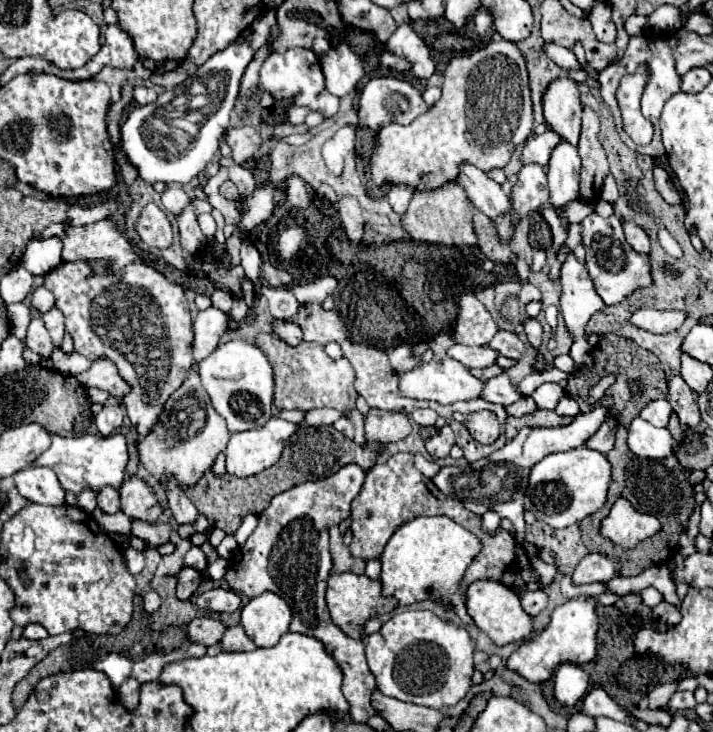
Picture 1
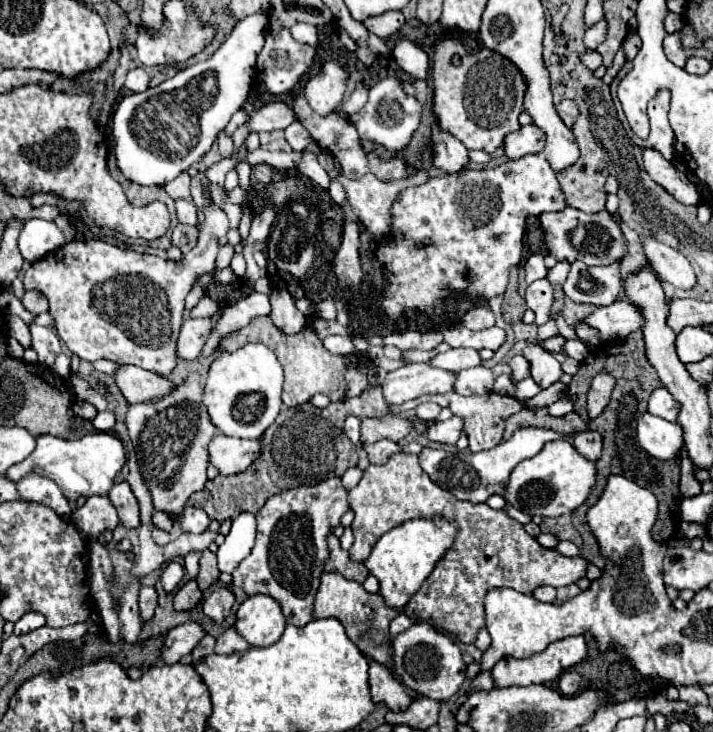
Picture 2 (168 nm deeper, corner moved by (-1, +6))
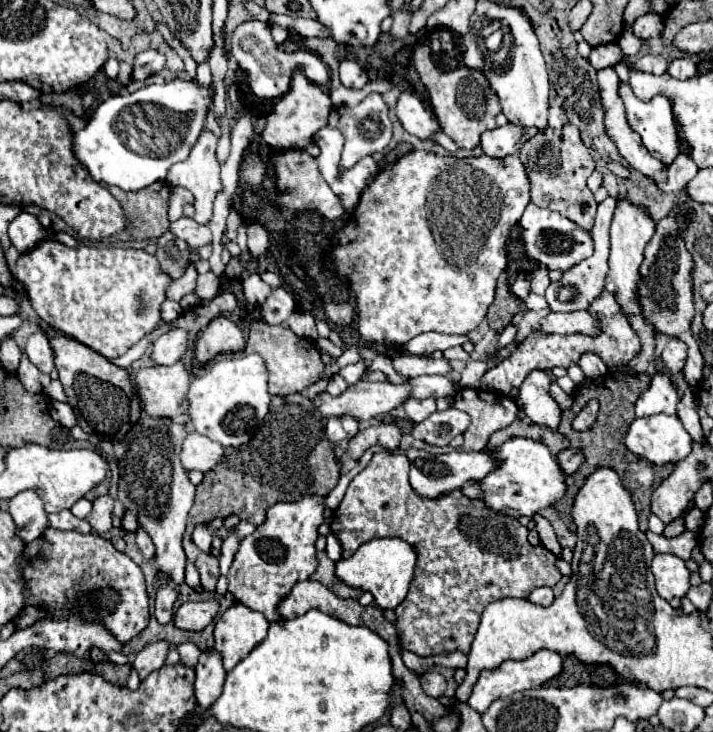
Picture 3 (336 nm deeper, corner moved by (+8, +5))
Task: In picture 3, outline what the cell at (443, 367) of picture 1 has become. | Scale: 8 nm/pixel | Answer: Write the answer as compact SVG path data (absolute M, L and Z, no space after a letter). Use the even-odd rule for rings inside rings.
M358 381L354 387L348 387L340 397L324 393L320 397L318 409L326 417L342 417L344 413L368 421L376 415L390 413L400 407L410 397L410 383L390 383L390 381Z

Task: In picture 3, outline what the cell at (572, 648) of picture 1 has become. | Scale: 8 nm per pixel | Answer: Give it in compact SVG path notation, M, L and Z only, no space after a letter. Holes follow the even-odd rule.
M542 649L542 651L536 651L532 657L528 659L522 659L522 661L504 661L498 669L494 671L482 671L476 685L474 685L474 691L468 699L468 705L478 711L478 713L484 713L490 703L494 699L500 699L500 697L508 697L516 691L526 691L526 689L534 689L534 687L540 687L542 683L546 683L548 679L556 677L560 671L562 671L562 661L564 657L556 651L548 651L548 649Z

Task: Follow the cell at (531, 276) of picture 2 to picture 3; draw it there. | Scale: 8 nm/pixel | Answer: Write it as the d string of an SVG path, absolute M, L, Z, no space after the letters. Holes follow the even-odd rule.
M522 271L522 273L518 275L518 279L516 279L514 285L512 285L512 293L518 295L520 299L524 299L524 297L530 293L530 273Z

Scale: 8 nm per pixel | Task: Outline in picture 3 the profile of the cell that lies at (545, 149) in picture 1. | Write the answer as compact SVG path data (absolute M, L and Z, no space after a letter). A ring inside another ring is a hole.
M504 125L504 127L496 127L492 131L484 131L482 133L482 141L480 147L488 157L506 157L512 153L518 153L524 145L524 141L528 141L536 131L534 129L526 129L526 127L518 127L518 125Z

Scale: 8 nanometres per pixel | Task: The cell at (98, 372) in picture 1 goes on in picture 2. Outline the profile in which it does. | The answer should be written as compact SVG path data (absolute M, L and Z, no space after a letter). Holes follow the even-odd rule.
M121 366L115 374L115 382L129 404L161 400L175 390L175 384L165 376L139 366Z

